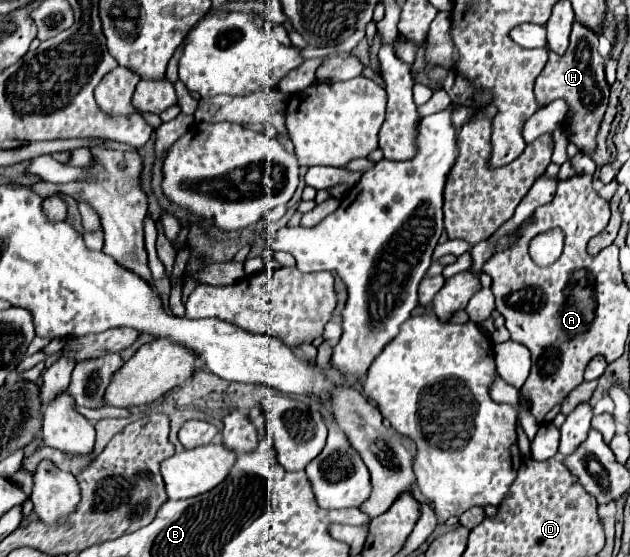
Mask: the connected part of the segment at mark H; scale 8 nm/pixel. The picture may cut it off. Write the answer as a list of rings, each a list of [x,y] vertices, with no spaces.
[[[574,22],[566,56],[556,56],[554,52],[550,52],[550,58],[544,70],[536,78],[534,96],[540,106],[546,106],[556,98],[566,100],[568,108],[574,110],[574,118],[566,126],[568,138],[582,152],[590,154],[594,150],[596,134],[608,106],[608,94],[610,94],[610,88],[604,78],[604,58],[598,54],[598,36],[594,32],[588,32],[588,28],[584,28],[582,24]]]

